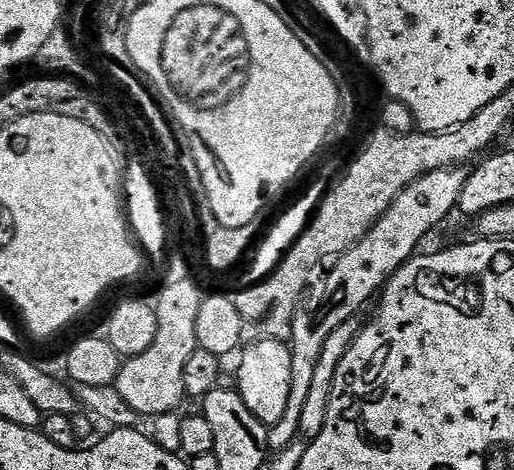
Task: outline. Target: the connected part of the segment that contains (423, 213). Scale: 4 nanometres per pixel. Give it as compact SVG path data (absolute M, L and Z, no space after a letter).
M467 165L439 167L414 180L390 204L390 208L370 228L361 242L355 242L331 263L332 271L321 282L313 281L300 299L292 321L290 345L290 397L286 399L286 412L278 424L268 427L268 448L272 454L285 450L297 441L302 422L302 411L314 381L314 371L326 345L330 332L338 324L357 317L368 301L375 299L398 273L421 249L420 241L431 230L436 230L451 216L460 204L460 193L466 188L470 170Z

